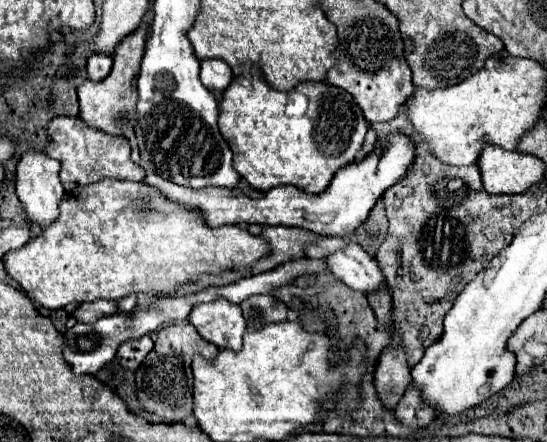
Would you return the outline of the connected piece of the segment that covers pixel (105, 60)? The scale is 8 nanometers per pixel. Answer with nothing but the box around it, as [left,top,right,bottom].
[88,54,112,82]

